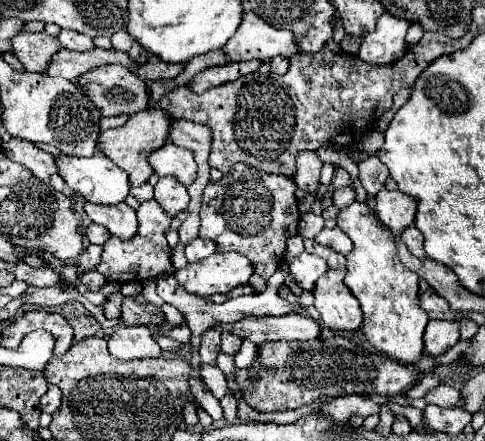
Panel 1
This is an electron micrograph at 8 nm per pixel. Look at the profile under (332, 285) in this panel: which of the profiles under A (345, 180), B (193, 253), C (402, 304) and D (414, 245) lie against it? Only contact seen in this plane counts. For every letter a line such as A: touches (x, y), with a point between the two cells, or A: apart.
A: apart
B: apart
C: touches (354, 296)
D: apart

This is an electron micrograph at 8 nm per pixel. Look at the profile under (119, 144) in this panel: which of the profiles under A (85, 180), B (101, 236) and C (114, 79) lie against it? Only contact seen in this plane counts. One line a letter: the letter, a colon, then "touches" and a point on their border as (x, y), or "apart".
A: touches (117, 165)
B: apart
C: touches (140, 111)

